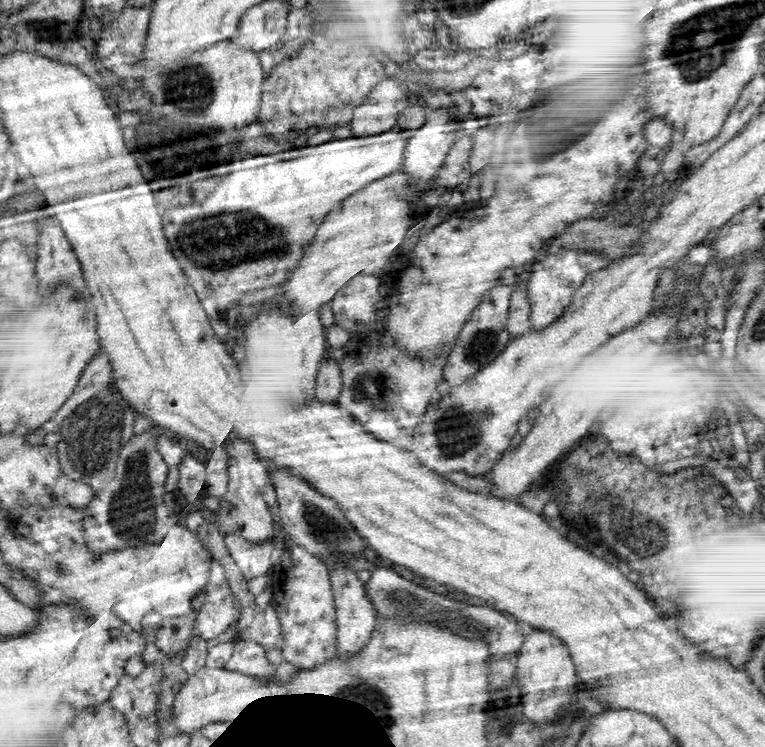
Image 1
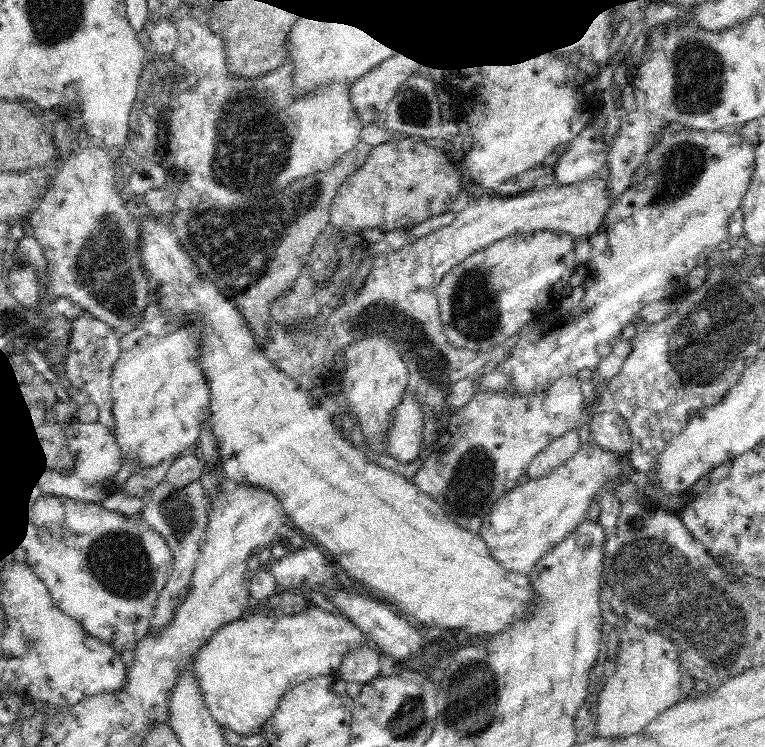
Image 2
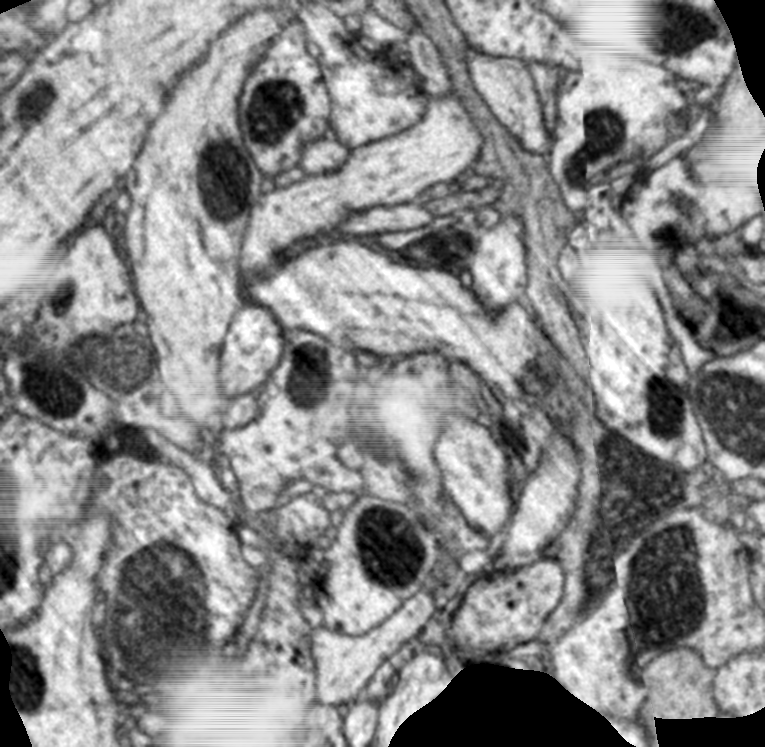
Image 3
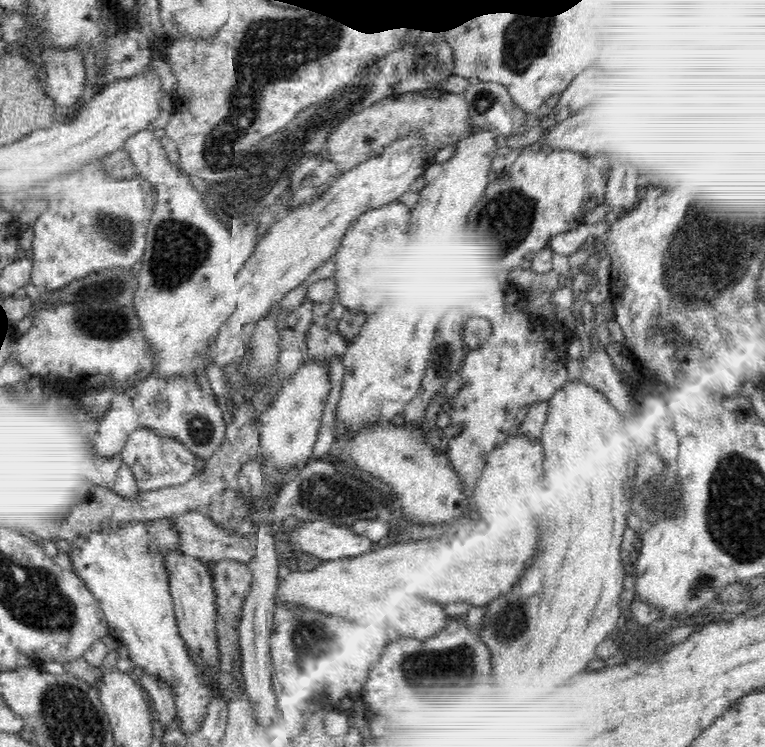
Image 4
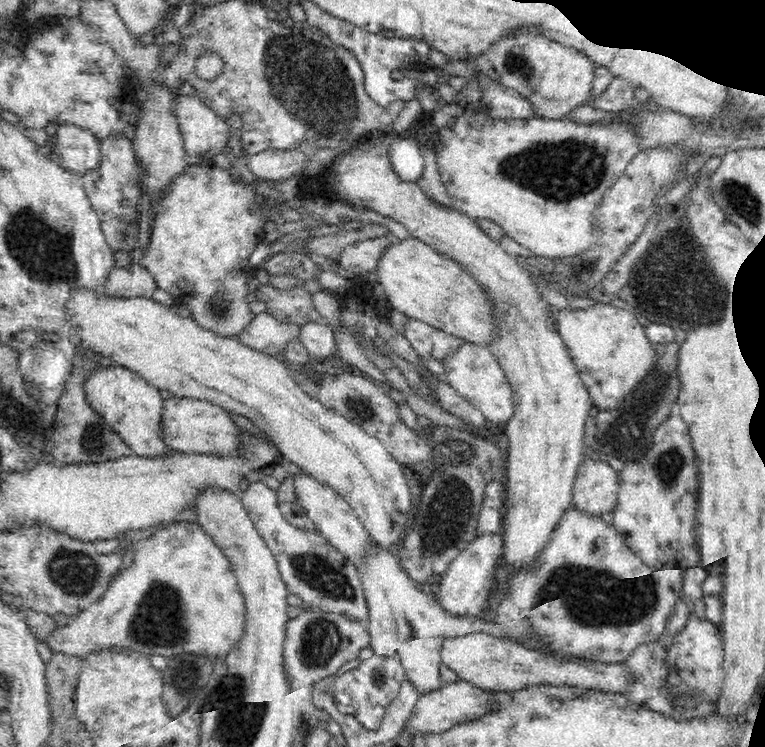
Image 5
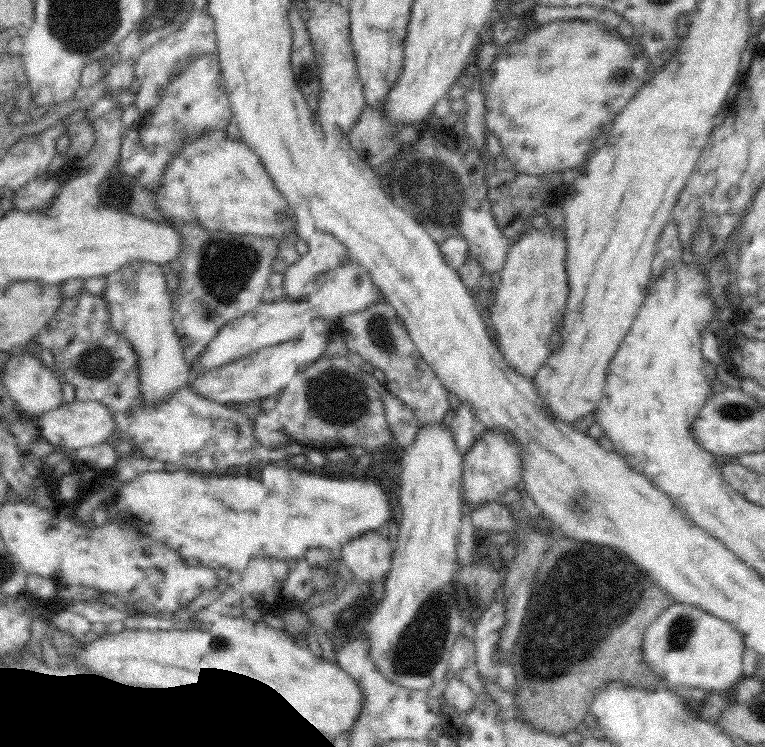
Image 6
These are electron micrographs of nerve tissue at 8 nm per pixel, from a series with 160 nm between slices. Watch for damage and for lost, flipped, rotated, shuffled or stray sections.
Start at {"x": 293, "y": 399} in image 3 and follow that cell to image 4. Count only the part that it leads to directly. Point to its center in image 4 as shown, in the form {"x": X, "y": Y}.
{"x": 526, "y": 361}

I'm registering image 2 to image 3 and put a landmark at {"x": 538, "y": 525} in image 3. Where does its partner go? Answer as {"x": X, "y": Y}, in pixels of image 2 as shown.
{"x": 336, "y": 267}

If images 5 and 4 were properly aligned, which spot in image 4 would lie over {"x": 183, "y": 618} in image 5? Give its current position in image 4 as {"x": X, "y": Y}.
{"x": 187, "y": 264}

